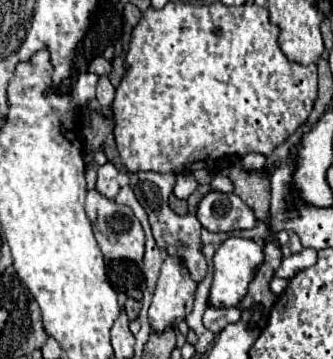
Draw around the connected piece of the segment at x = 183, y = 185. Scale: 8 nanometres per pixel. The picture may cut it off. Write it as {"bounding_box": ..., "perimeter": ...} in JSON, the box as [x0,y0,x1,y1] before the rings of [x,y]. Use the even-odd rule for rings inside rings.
{"bounding_box":[174,172,198,200],"perimeter":[[[182,172],[182,174],[178,174],[178,178],[176,178],[174,196],[180,198],[180,200],[186,200],[186,198],[196,190],[196,186],[198,186],[196,178],[194,178],[190,172]]]}

